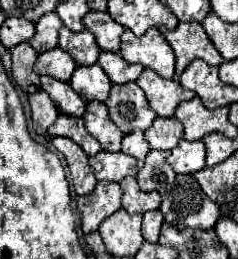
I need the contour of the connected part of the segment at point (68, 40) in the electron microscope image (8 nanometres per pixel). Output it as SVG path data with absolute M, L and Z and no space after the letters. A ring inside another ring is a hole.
M61 28L59 34L59 46L79 64L79 66L87 66L87 64L95 64L101 48L95 42L95 36L89 30L81 30L81 32L71 32L67 28Z

